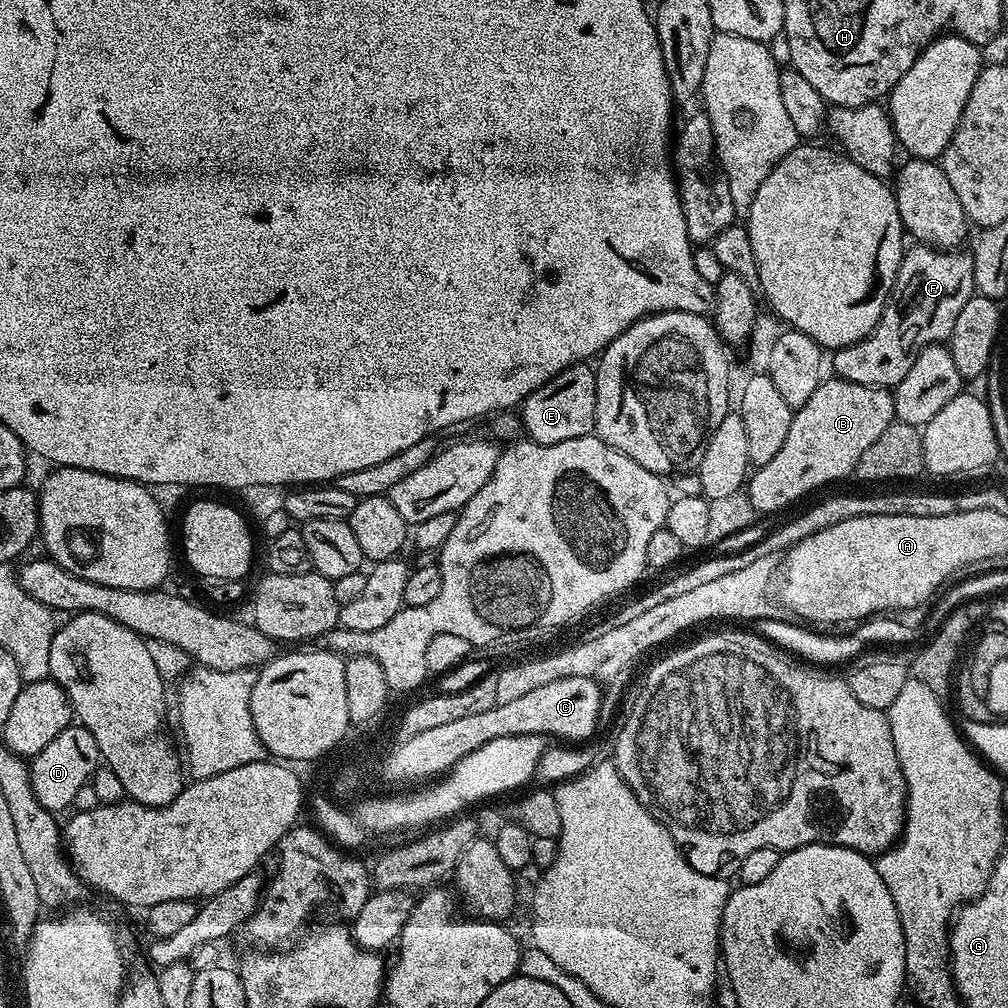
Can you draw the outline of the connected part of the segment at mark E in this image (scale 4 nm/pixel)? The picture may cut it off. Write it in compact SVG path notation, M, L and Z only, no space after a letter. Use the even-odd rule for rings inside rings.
M585 363L573 364L560 371L550 382L532 391L520 408L525 435L535 444L557 445L591 435L597 418L597 382L595 371Z

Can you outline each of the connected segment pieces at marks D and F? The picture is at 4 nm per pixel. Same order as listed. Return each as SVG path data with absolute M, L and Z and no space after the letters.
M70 726L62 730L62 734L54 738L54 742L48 743L46 750L31 757L32 789L38 802L42 802L42 806L48 812L60 814L63 808L68 808L75 802L76 795L87 784L89 787L90 781L97 775L96 767L101 767L101 764L98 742L94 742L94 734L90 734L90 730L86 730L83 726Z
M913 243L900 263L892 297L876 329L869 336L845 348L835 349L830 360L837 377L864 386L895 389L906 378L914 358L931 344L944 344L954 330L954 321L976 292L971 251L941 250Z

